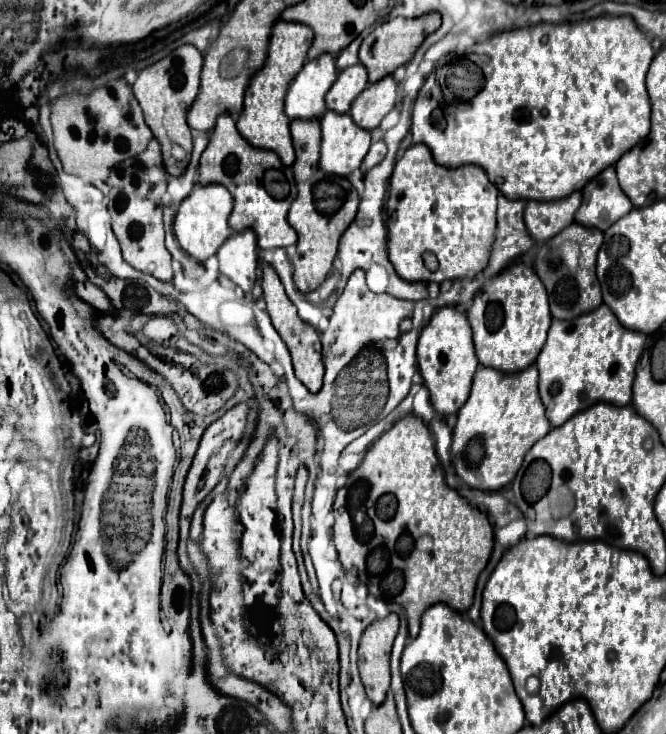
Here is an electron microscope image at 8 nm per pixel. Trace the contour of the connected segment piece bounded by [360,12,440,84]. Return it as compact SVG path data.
M432 12L430 16L420 16L420 18L390 18L382 24L378 24L364 40L360 46L360 64L366 66L368 76L370 76L370 84L374 84L376 80L382 80L384 76L394 74L396 68L408 64L412 60L412 56L416 54L416 50L420 48L420 44L424 42L424 38L432 32L436 32L440 28L440 16L436 12Z

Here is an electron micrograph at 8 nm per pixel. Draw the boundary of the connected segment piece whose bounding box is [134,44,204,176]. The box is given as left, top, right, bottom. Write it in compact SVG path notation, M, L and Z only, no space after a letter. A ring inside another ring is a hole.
M186 44L186 46L180 46L176 52L172 52L170 56L166 56L164 60L160 60L160 62L148 66L146 70L142 70L138 74L136 84L134 84L134 96L142 106L146 124L150 126L154 138L162 146L164 168L172 176L182 176L188 162L190 162L188 158L186 160L176 160L172 156L172 146L178 144L180 148L184 148L186 156L190 156L190 152L192 152L192 130L186 122L186 112L198 96L202 64L204 64L202 54L194 46Z

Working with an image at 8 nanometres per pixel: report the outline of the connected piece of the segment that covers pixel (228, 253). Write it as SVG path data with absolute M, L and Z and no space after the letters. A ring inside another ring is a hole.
M252 230L230 236L218 250L220 272L244 292L250 292L258 278L258 242Z

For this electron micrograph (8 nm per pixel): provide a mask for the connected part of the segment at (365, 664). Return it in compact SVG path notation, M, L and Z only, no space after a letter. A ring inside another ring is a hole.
M388 614L384 620L376 620L374 624L370 624L360 640L358 670L360 670L360 678L364 684L366 696L372 700L374 706L380 706L384 702L386 692L390 688L390 650L392 650L392 642L394 642L396 634L398 634L398 616Z

